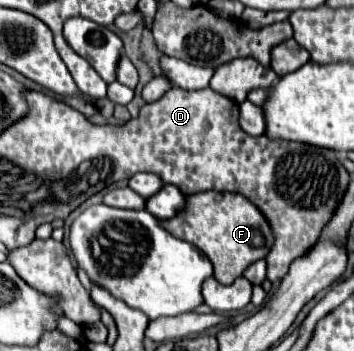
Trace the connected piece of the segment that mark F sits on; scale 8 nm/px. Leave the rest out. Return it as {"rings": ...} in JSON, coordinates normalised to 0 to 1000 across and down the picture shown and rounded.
{"rings":[[[562,547],[523,558],[523,604],[455,627],[455,644],[494,678],[551,695],[602,752],[602,792],[624,809],[653,809],[686,781],[686,769],[754,729],[771,701],[771,667],[749,615],[681,553],[647,547]]]}

